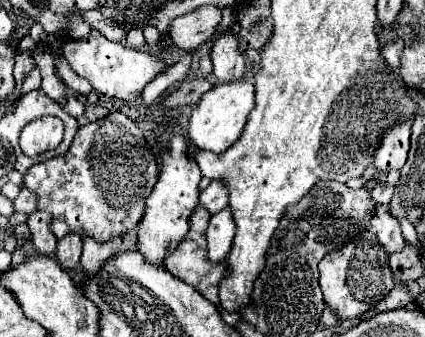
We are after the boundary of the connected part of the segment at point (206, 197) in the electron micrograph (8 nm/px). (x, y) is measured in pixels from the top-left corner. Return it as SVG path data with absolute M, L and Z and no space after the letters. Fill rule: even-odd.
M211 180L211 184L201 192L201 204L211 212L219 212L229 204L229 188L223 180Z

